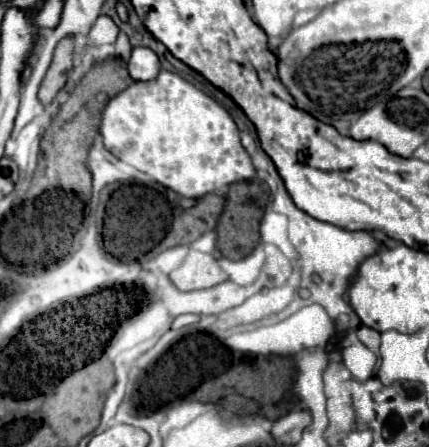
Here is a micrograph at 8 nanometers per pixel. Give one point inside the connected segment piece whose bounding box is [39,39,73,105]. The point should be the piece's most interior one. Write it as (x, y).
(57, 75)

